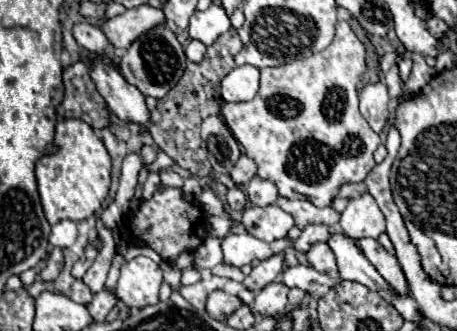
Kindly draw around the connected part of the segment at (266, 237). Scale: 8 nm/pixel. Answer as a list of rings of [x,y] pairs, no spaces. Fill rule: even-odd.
[[[250,205],[244,209],[242,225],[256,239],[270,243],[270,241],[286,237],[286,233],[294,225],[294,219],[286,211],[278,209],[276,205],[268,205],[268,207]]]

